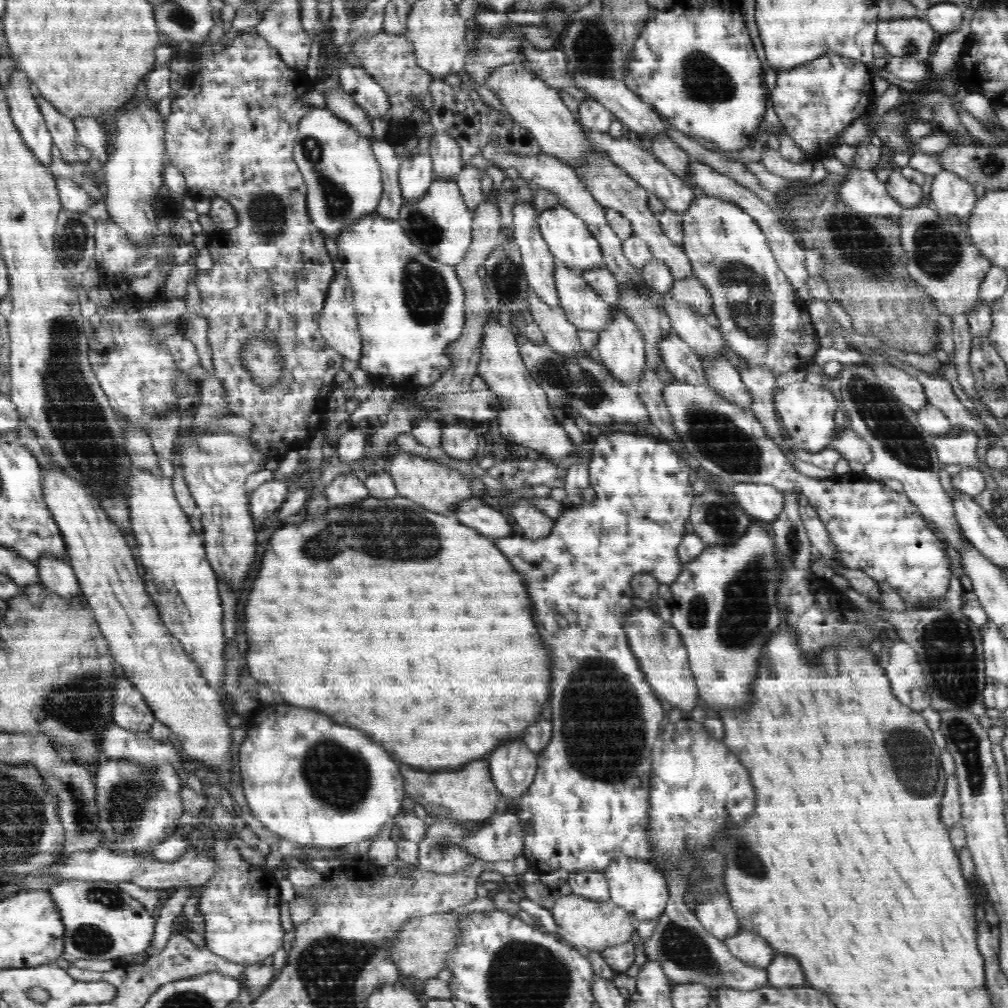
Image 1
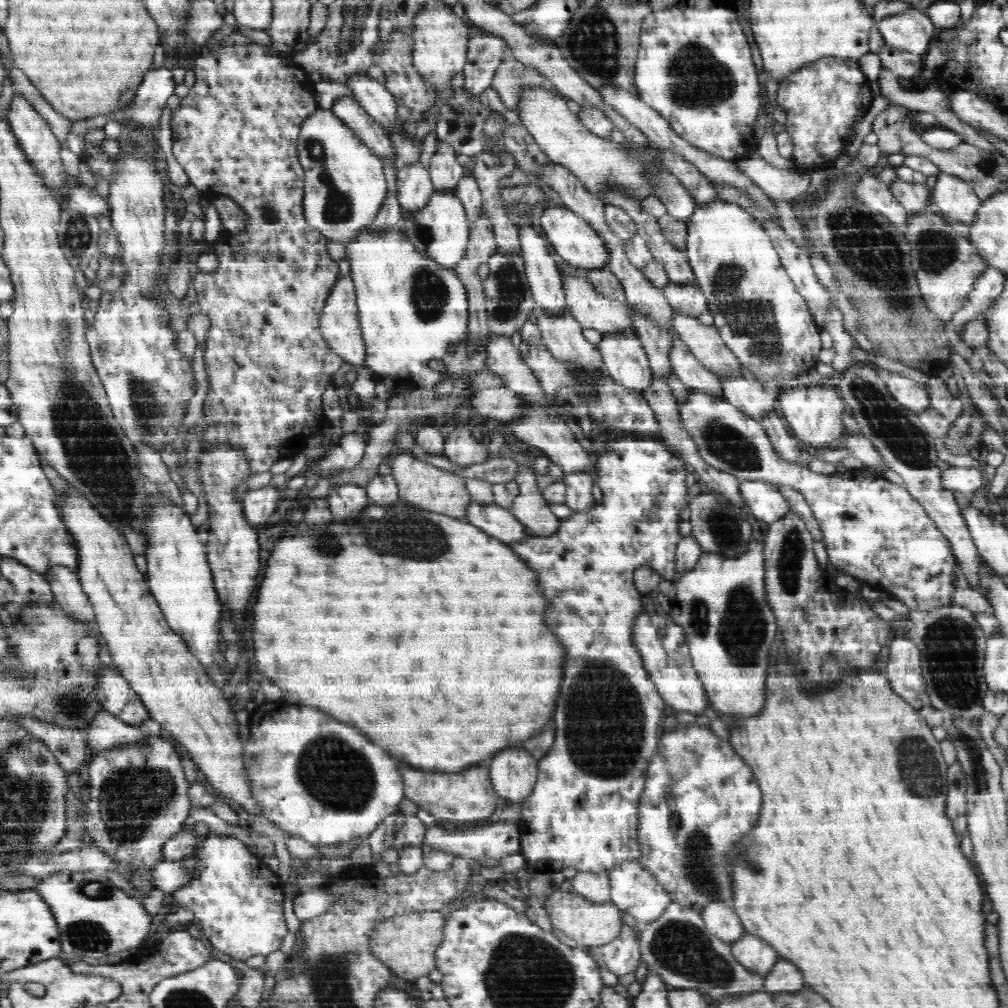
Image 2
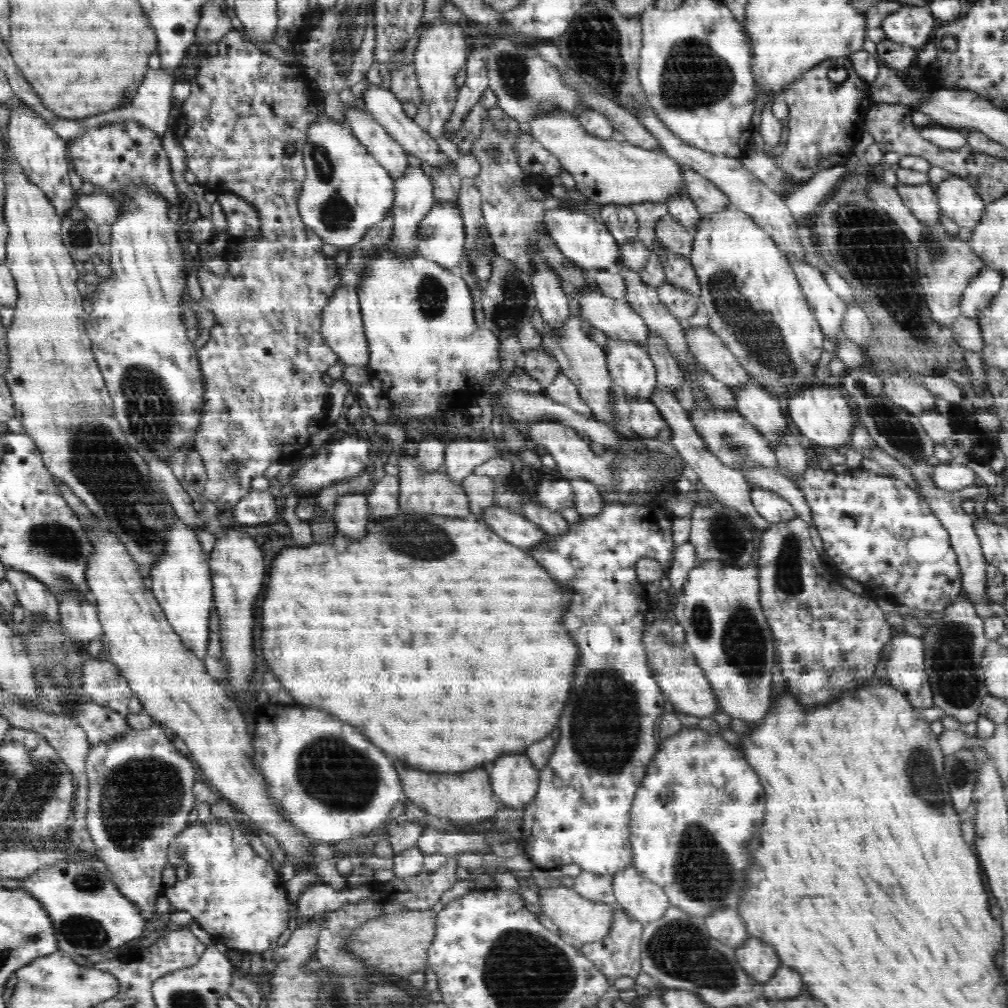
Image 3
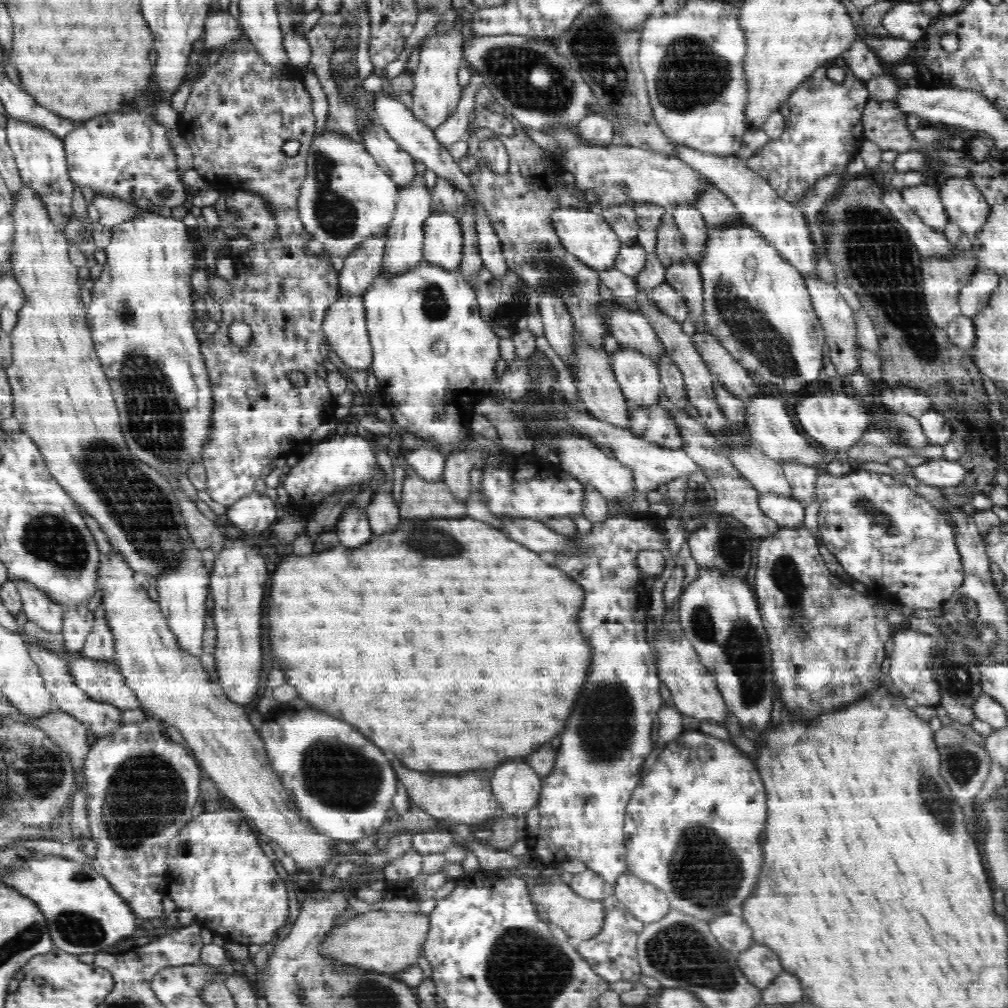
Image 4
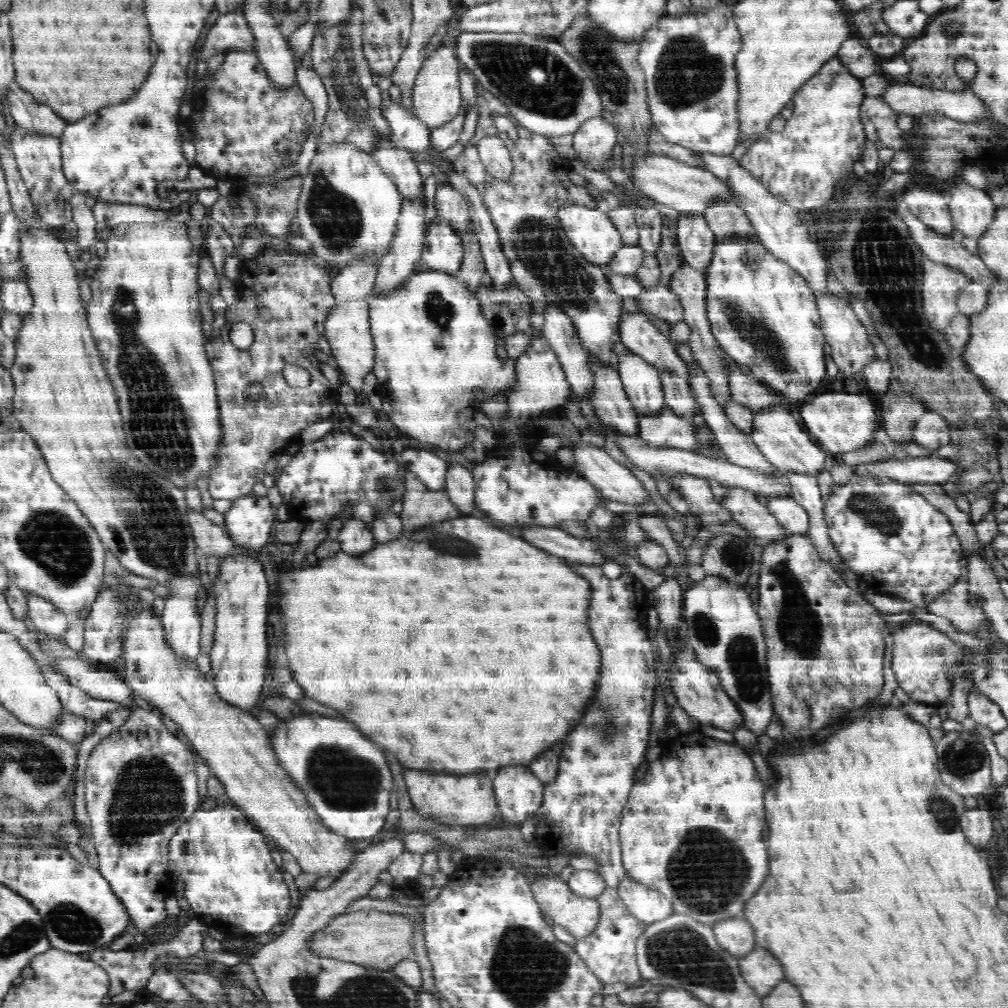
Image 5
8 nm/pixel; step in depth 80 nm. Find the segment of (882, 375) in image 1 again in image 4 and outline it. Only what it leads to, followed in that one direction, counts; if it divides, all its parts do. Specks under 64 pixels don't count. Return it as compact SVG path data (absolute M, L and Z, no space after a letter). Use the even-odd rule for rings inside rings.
M882 386L879 391L879 402L892 415L906 415L920 418L926 410L932 409L932 400L924 396L924 392L916 392L912 387L890 388Z

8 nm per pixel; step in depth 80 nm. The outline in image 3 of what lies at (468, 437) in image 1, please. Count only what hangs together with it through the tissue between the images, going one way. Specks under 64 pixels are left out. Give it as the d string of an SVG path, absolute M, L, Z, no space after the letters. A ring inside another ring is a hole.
M468 437L453 438L446 443L444 449L445 461L442 470L460 485L476 466L498 456L498 450L492 443Z

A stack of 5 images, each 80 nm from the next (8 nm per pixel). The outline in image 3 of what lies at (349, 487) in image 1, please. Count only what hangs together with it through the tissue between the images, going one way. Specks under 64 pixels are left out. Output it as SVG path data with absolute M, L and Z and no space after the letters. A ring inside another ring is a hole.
M361 492L344 493L336 501L332 517L337 532L348 538L362 538L370 518L366 495Z

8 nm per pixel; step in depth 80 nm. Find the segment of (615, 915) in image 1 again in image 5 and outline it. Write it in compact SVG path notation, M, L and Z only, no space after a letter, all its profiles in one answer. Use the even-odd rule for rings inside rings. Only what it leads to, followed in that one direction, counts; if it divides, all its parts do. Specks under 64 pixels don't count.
M558 875L538 877L531 884L542 913L551 924L560 924L574 938L588 936L600 920L600 905L595 898L578 896Z

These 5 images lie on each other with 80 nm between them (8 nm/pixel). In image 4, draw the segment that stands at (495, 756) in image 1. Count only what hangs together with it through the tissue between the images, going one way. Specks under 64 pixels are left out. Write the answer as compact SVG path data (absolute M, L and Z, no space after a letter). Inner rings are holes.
M520 760L500 764L492 776L492 790L508 816L526 816L539 803L543 780Z

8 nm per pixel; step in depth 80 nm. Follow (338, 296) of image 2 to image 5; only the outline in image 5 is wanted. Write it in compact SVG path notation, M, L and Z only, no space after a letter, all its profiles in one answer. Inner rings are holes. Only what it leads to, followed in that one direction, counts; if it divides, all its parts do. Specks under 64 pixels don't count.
M367 301L337 303L326 319L324 335L330 344L344 382L348 383L358 395L362 392L364 377L372 372L375 366L375 344L371 335L370 308Z

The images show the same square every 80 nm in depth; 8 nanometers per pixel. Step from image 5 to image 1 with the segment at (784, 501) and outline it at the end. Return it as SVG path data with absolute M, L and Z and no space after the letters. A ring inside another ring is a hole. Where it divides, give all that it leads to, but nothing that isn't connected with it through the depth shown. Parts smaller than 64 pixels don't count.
M740 482L731 486L731 493L735 496L737 502L740 503L740 506L746 510L746 514L756 516L756 520L764 518L766 522L772 522L783 512L785 494L770 484Z

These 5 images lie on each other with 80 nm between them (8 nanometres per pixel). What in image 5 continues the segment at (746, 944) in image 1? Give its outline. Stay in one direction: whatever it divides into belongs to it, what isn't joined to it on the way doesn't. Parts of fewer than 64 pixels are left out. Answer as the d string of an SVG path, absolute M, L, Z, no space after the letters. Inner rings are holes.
M755 947L750 954L738 959L744 982L748 984L757 998L762 999L784 980L784 969L770 951Z

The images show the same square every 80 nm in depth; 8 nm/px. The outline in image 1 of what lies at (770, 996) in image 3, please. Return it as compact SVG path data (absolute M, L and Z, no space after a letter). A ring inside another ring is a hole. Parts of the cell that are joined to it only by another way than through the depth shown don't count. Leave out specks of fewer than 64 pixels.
M776 953L770 966L766 968L766 972L768 986L776 989L801 987L806 984L802 967L797 960L792 960L792 956Z

